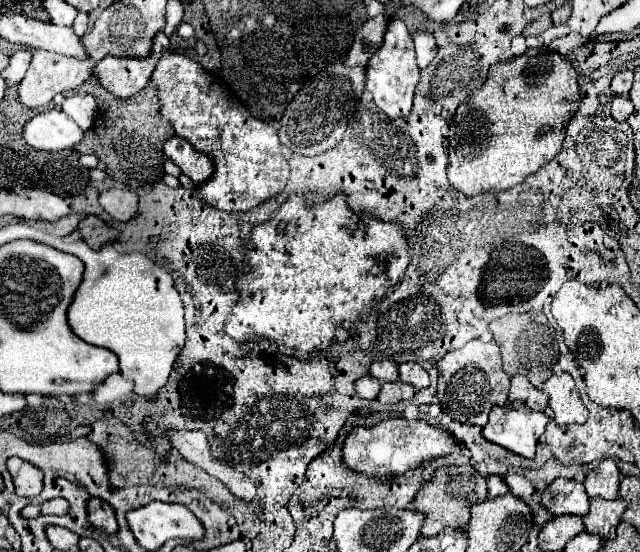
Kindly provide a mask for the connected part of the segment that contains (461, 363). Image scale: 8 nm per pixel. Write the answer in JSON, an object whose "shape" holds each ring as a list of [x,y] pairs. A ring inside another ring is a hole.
{"shape":[[[474,339],[466,347],[456,349],[446,353],[438,361],[438,403],[444,413],[448,413],[454,421],[464,423],[464,425],[480,425],[484,427],[488,423],[488,413],[494,405],[506,405],[508,399],[508,387],[510,387],[510,375],[504,373],[502,363],[500,363],[500,351],[494,341],[480,341]]]}

